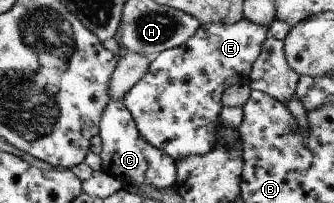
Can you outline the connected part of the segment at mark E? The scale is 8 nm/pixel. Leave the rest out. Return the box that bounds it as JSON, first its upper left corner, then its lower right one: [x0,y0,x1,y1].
[123,19,269,162]

